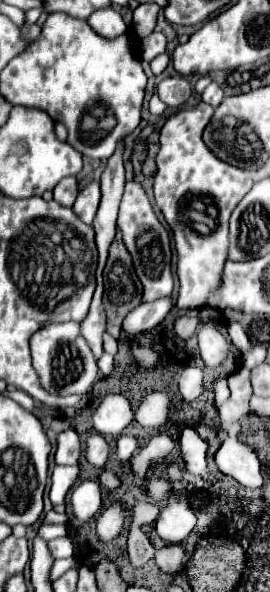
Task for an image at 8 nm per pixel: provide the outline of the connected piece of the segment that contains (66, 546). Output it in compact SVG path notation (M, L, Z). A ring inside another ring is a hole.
M62 536L62 538L54 538L48 542L48 548L50 548L50 554L54 556L54 560L60 560L60 558L72 558L74 554L74 544L68 536Z

